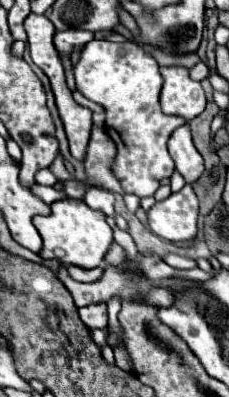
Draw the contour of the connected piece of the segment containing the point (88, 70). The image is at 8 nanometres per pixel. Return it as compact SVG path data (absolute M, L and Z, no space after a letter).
M91 40L75 64L77 90L87 94L89 100L105 108L105 128L117 144L117 156L111 164L113 174L127 194L139 198L153 196L161 180L171 178L175 172L173 158L167 152L167 140L175 128L185 124L185 118L167 116L159 106L159 92L163 78L157 60L135 42L107 42Z

